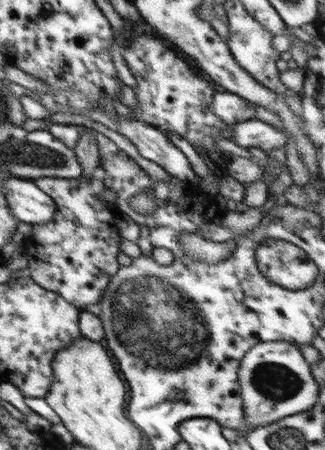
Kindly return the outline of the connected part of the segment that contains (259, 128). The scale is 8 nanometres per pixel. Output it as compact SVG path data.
M252 118L234 123L233 137L230 140L240 147L258 147L267 152L272 149L285 148L288 138L280 129L258 118Z

